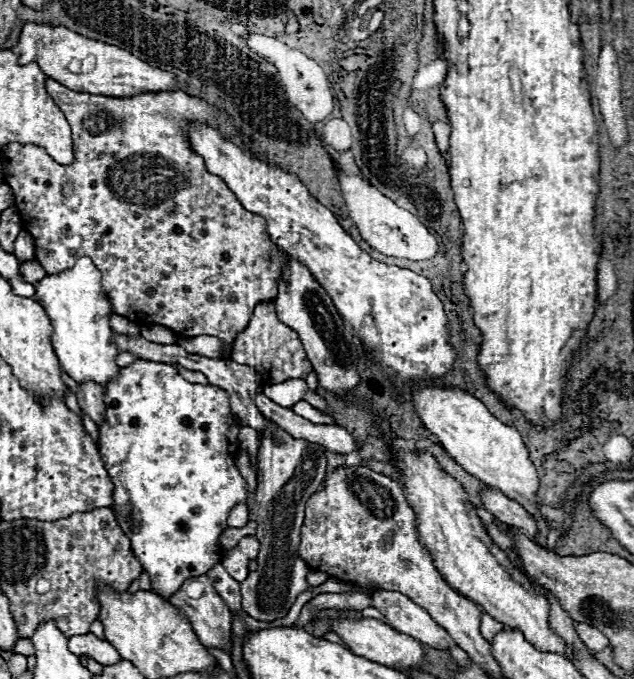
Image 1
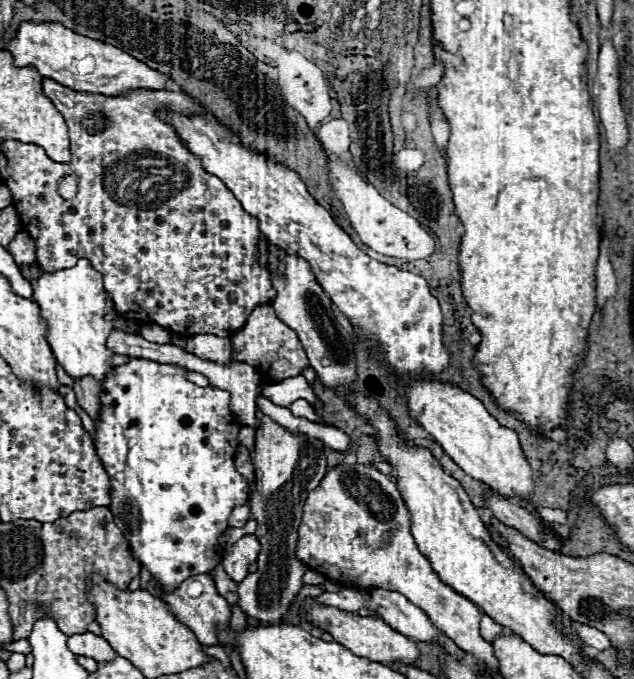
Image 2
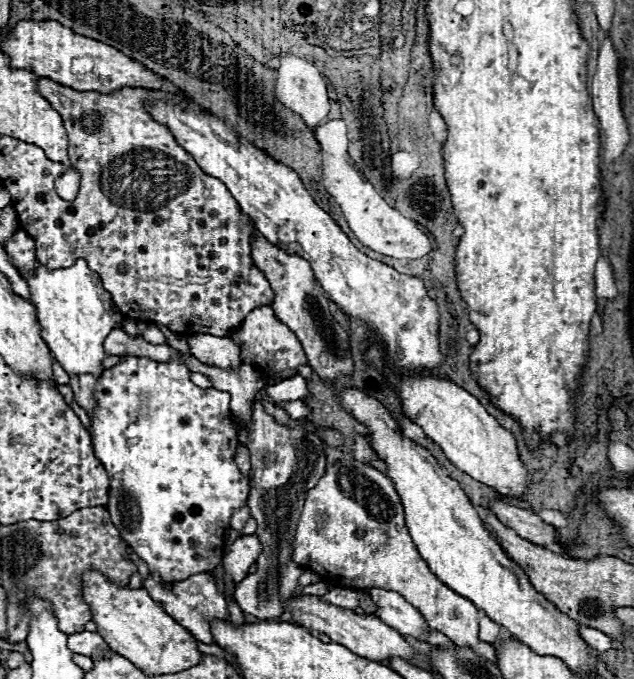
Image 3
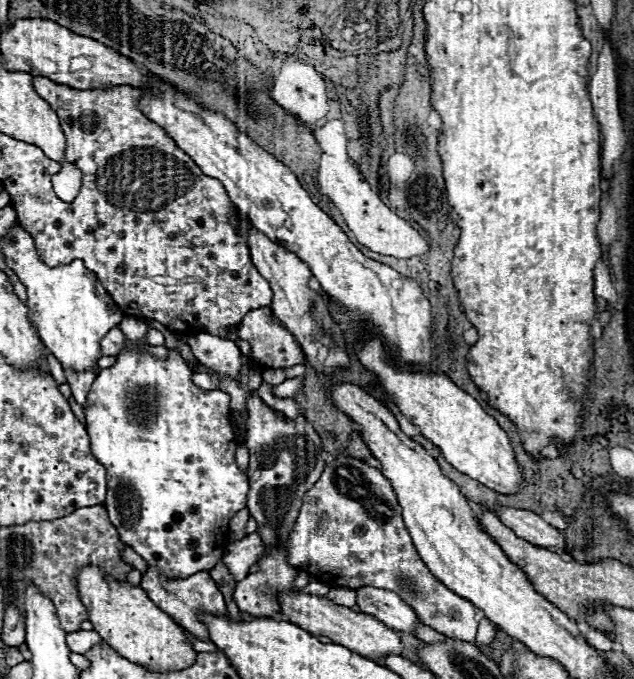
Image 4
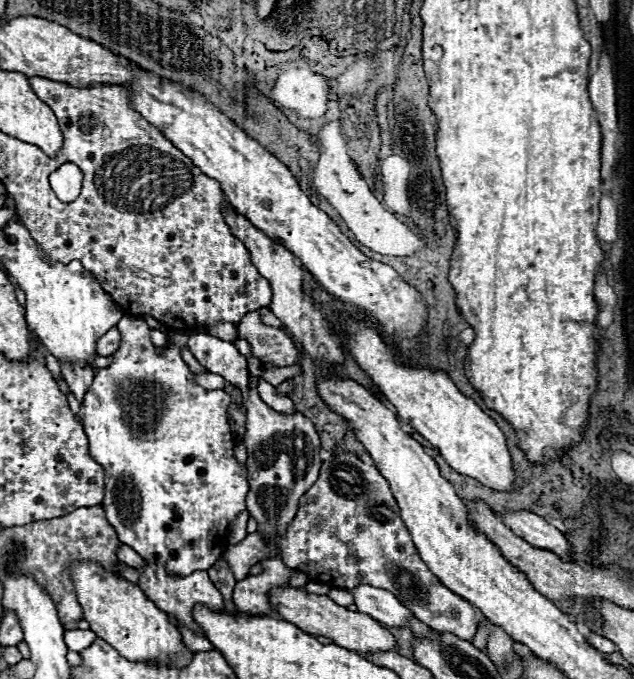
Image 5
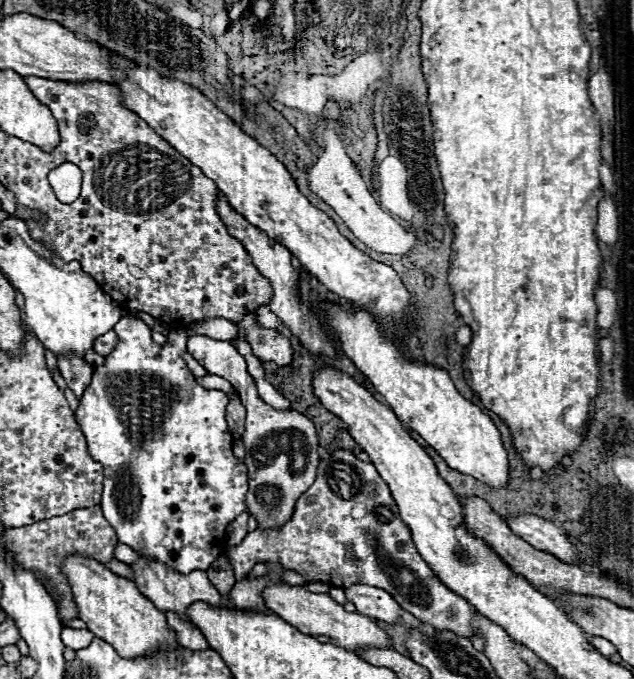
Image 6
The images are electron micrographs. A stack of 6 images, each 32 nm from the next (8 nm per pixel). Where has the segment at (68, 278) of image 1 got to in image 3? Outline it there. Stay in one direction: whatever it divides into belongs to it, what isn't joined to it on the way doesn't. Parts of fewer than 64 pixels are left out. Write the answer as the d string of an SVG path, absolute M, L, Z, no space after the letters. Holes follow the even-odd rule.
M18 228L2 246L10 256L10 264L20 272L30 288L30 304L36 308L36 320L52 356L68 374L94 374L98 378L104 370L100 362L108 356L102 342L108 332L124 320L110 294L104 290L100 276L90 270L84 260L76 260L70 268L50 270L42 266L36 258L34 240L22 228Z

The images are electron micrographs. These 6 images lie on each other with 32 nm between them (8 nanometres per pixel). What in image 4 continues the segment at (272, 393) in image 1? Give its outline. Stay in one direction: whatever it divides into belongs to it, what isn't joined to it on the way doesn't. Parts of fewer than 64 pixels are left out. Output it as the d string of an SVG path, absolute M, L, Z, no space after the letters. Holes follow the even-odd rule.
M290 378L290 380L284 380L282 384L274 386L272 392L276 398L294 398L300 392L300 388L302 388L300 378Z

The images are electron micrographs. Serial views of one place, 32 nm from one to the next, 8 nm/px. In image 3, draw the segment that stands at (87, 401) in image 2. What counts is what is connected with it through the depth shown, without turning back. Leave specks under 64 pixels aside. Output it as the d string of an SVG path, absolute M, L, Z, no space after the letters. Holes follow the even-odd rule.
M70 374L70 386L72 386L72 390L74 390L74 400L76 400L84 410L88 410L88 412L94 408L94 400L92 400L94 384L96 384L96 378L90 376L90 374L82 374L82 376Z

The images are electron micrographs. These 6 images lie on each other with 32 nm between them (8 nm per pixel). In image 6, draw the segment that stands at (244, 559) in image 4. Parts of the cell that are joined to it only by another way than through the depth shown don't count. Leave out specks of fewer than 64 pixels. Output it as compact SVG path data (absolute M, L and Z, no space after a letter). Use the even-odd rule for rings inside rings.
M334 448L328 452L328 458L320 458L314 484L298 498L294 506L294 514L282 528L268 528L248 532L240 546L226 550L230 564L234 568L236 580L244 580L250 570L258 562L278 562L286 570L294 570L304 578L304 584L324 582L330 586L352 586L352 584L368 584L374 588L382 588L394 596L394 600L410 614L420 620L430 622L438 630L452 630L460 636L470 638L470 618L474 608L456 592L446 588L440 578L430 570L430 566L418 554L412 534L408 526L402 522L398 514L398 506L392 500L388 484L378 476L376 468L368 462L358 460L352 452ZM354 508L364 508L368 512L352 512Z

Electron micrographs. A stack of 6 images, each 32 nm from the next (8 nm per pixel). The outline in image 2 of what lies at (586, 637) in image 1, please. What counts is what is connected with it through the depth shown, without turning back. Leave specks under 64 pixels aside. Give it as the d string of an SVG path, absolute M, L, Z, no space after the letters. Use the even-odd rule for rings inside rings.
M586 624L578 626L578 636L582 638L584 644L588 644L588 646L592 646L596 650L608 650L608 648L612 648L610 638L604 632L598 632L596 628L590 628Z

